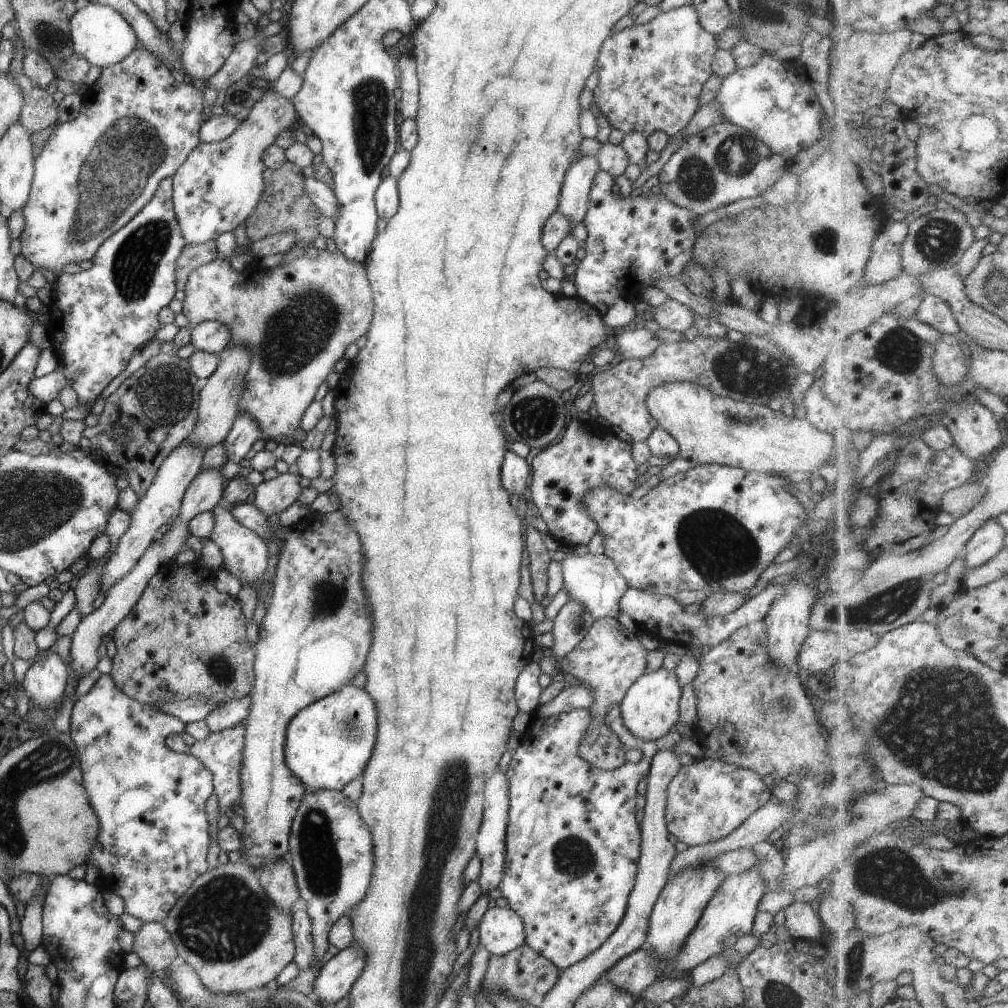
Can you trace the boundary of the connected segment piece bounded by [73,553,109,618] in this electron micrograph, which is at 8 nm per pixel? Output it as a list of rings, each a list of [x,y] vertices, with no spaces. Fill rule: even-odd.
[[[109,553],[95,560],[88,560],[87,566],[80,573],[74,588],[74,605],[79,614],[87,616],[94,608],[93,601],[100,590],[99,577],[104,569],[104,562],[108,559]]]

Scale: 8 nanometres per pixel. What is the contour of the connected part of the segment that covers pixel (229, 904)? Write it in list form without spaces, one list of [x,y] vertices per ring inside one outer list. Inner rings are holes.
[[[245,860],[217,865],[200,874],[171,907],[161,924],[167,930],[176,954],[195,972],[204,989],[212,993],[241,993],[263,986],[286,967],[294,957],[292,916],[280,911],[266,897],[258,881],[257,870]]]

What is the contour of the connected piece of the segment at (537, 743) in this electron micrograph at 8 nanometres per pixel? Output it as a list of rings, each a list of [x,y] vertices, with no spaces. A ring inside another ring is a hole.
[[[611,705],[605,720],[614,728],[621,740],[625,750],[637,749],[641,751],[641,758],[636,763],[623,761],[621,766],[613,770],[599,770],[591,766],[587,761],[584,761],[578,755],[578,744],[583,738],[585,729],[590,721],[590,712],[587,709],[573,709],[566,713],[559,713],[548,717],[537,717],[534,715],[525,732],[519,736],[519,745],[512,753],[512,757],[507,764],[507,769],[504,773],[508,778],[508,793],[509,793],[509,808],[508,821],[504,834],[504,859],[502,866],[502,877],[498,884],[501,896],[508,902],[508,906],[517,916],[521,917],[525,940],[529,948],[532,948],[537,954],[546,958],[552,965],[555,965],[559,971],[566,969],[573,963],[585,958],[589,953],[598,949],[604,940],[617,928],[621,917],[626,909],[628,894],[634,883],[636,866],[640,855],[640,828],[637,828],[637,820],[635,820],[635,798],[637,792],[635,786],[637,782],[646,776],[650,767],[651,759],[657,752],[657,744],[655,741],[644,741],[636,736],[633,736],[623,725],[620,719],[620,708],[617,705]]]

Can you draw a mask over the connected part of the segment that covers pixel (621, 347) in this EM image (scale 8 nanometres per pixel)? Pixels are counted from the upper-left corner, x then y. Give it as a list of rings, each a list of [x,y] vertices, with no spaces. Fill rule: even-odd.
[[[644,327],[611,336],[608,344],[615,351],[616,360],[645,358],[660,345],[655,335]]]

